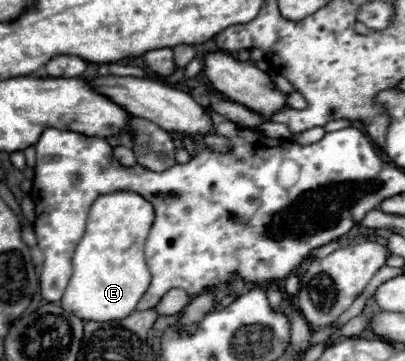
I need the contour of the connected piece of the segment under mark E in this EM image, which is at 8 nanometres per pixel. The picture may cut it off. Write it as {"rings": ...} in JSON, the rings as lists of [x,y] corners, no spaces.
{"rings":[[[124,191],[124,193],[98,197],[88,213],[86,233],[80,239],[72,257],[74,271],[60,299],[60,305],[64,307],[64,311],[74,313],[82,321],[112,321],[112,319],[124,319],[124,315],[130,315],[136,309],[136,303],[146,293],[150,283],[150,271],[144,261],[144,241],[148,237],[152,223],[154,223],[154,207],[136,193]]]}

